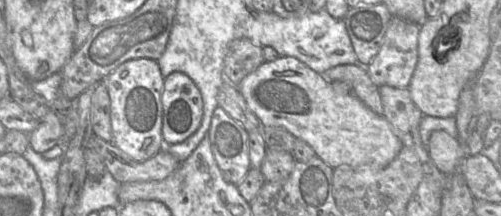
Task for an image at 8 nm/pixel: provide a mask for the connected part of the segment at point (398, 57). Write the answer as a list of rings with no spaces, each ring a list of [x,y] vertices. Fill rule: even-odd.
[[[392,17],[381,48],[369,65],[364,65],[378,88],[408,88],[418,62],[420,25]]]

